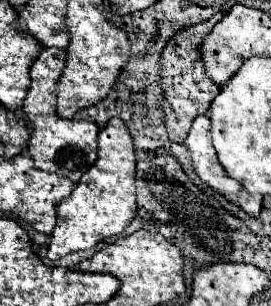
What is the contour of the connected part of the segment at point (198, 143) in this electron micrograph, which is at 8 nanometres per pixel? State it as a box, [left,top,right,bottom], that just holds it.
[186,117,230,193]

